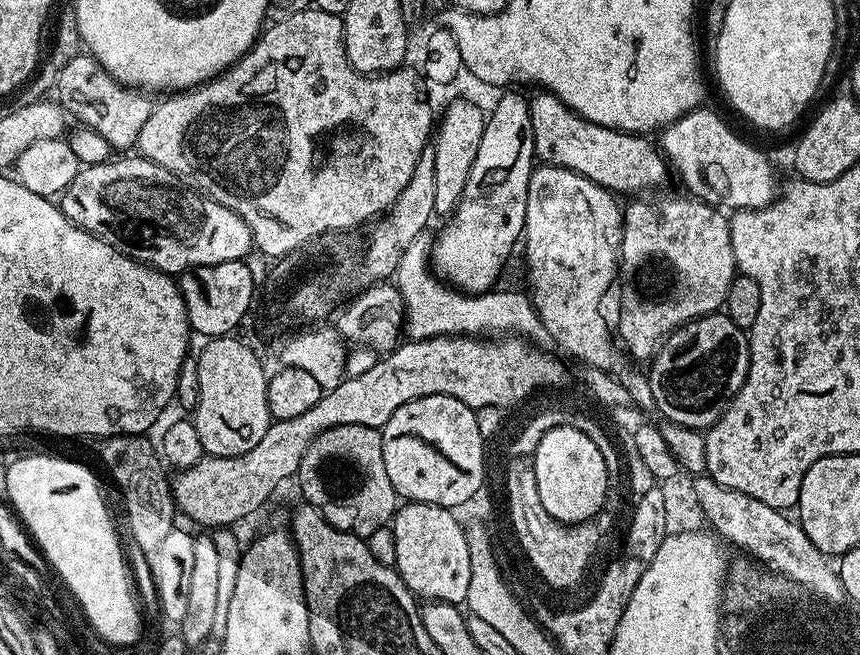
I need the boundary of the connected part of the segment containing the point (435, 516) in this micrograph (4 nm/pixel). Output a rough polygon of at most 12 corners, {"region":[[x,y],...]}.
{"region":[[405,503],[395,569],[413,597],[463,605],[470,546],[457,513]]}

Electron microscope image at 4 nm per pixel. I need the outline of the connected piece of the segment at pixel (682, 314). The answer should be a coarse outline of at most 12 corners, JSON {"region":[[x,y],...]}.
{"region":[[688,196],[622,212],[616,332],[651,361],[725,307],[729,217]]}

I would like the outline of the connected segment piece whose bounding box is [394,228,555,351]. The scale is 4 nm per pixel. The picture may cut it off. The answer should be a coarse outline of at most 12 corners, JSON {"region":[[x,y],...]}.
{"region":[[435,233],[410,242],[394,283],[405,335],[516,333],[555,344],[525,292],[465,293],[430,267]]}

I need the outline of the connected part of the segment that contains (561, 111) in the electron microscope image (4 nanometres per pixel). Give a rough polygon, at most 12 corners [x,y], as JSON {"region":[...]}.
{"region":[[528,100],[536,155],[613,194],[663,189],[651,139]]}

